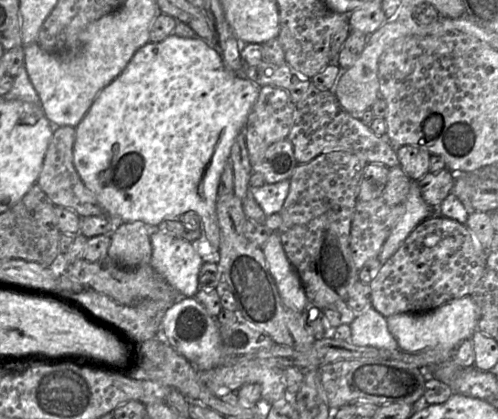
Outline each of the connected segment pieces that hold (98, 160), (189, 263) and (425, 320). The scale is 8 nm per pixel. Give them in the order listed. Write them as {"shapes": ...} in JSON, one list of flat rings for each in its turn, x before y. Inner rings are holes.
{"shapes":[[[171,34,162,41,148,42,133,55,124,71,101,91,75,127,74,167,107,216,119,216,124,223,138,221,158,227,163,221,177,220,185,212,195,211,201,218,202,235,217,251,221,238,216,216,220,177,260,87,244,75,231,72,218,49,199,37]],[[152,228,150,265,181,297,194,297,204,263,194,244]],[[468,295,451,300,440,307,421,313,399,313,386,318,388,330,403,352,415,353,423,350,455,351,458,345,471,339,478,329,481,312]]]}

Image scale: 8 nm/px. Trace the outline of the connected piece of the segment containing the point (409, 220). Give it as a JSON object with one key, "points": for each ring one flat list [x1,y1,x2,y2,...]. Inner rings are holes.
{"points":[[412,180,406,198,405,210,387,237,378,256,381,264,386,262,401,246,412,230,434,214,421,195,418,181]]}

